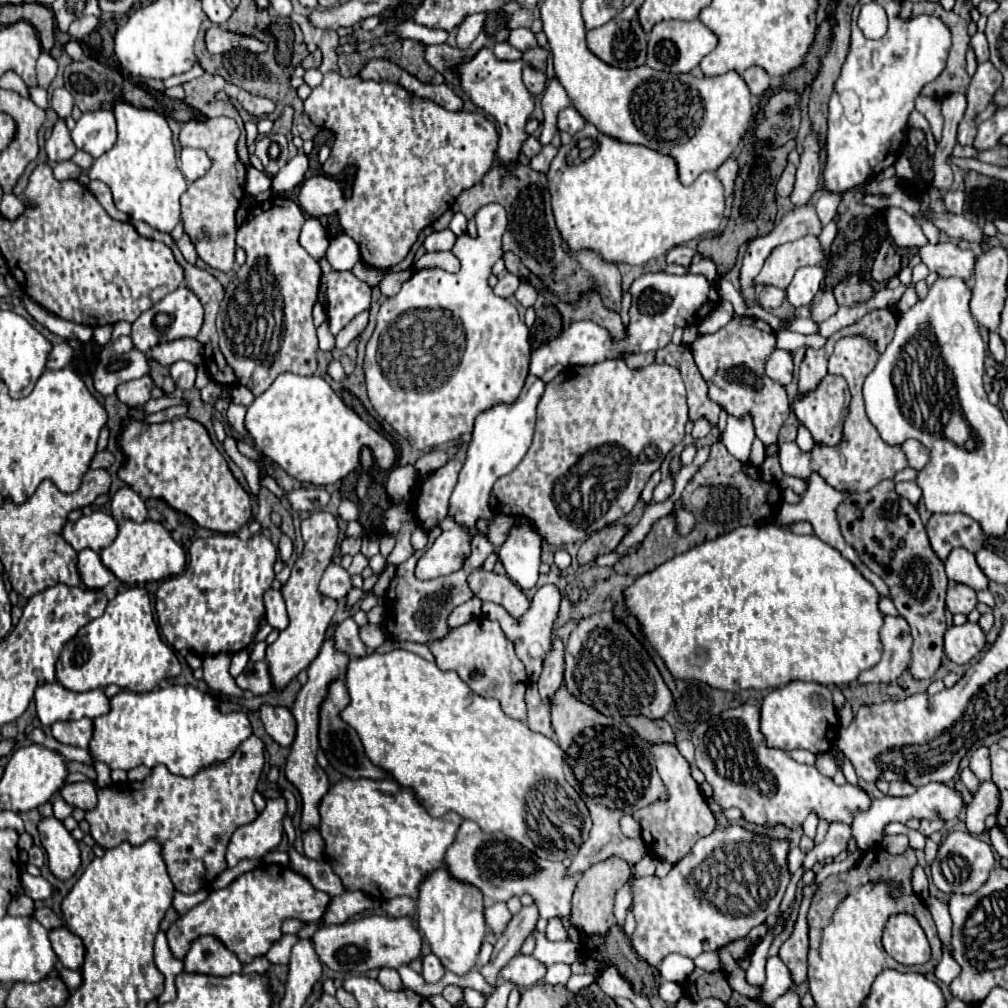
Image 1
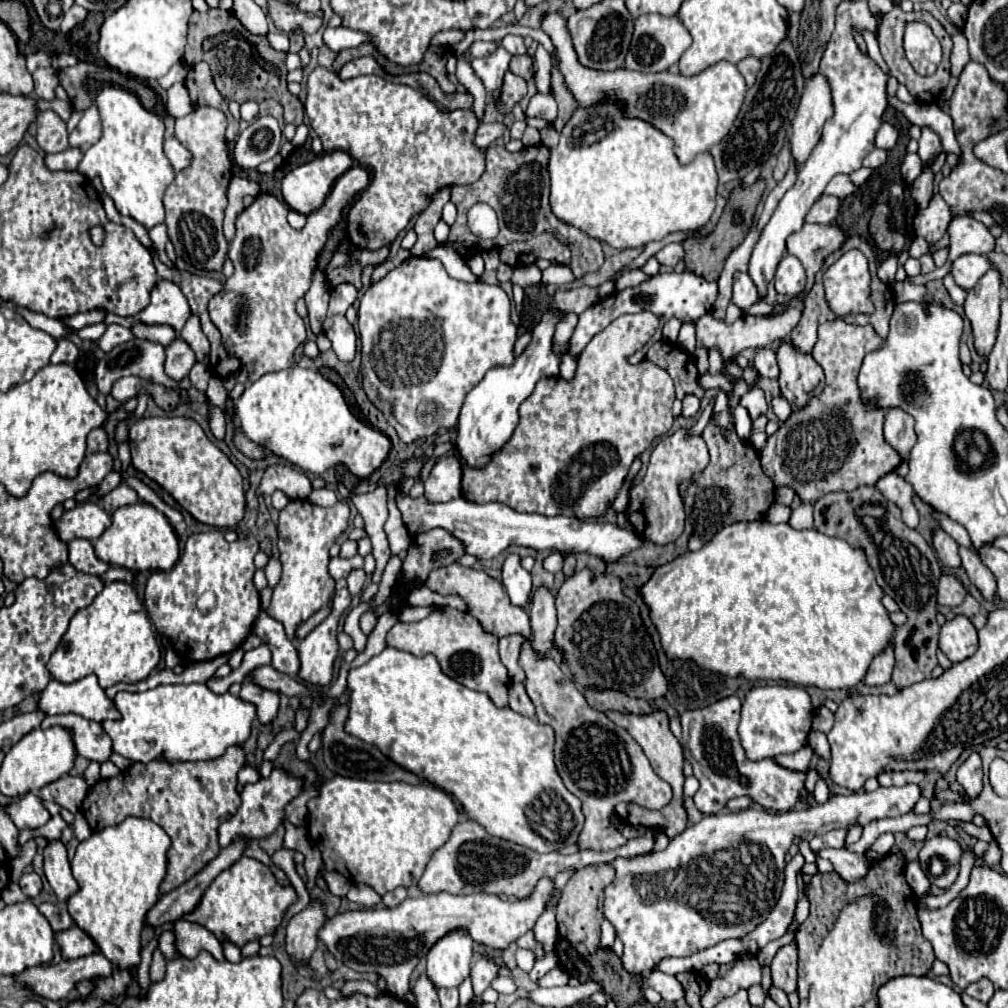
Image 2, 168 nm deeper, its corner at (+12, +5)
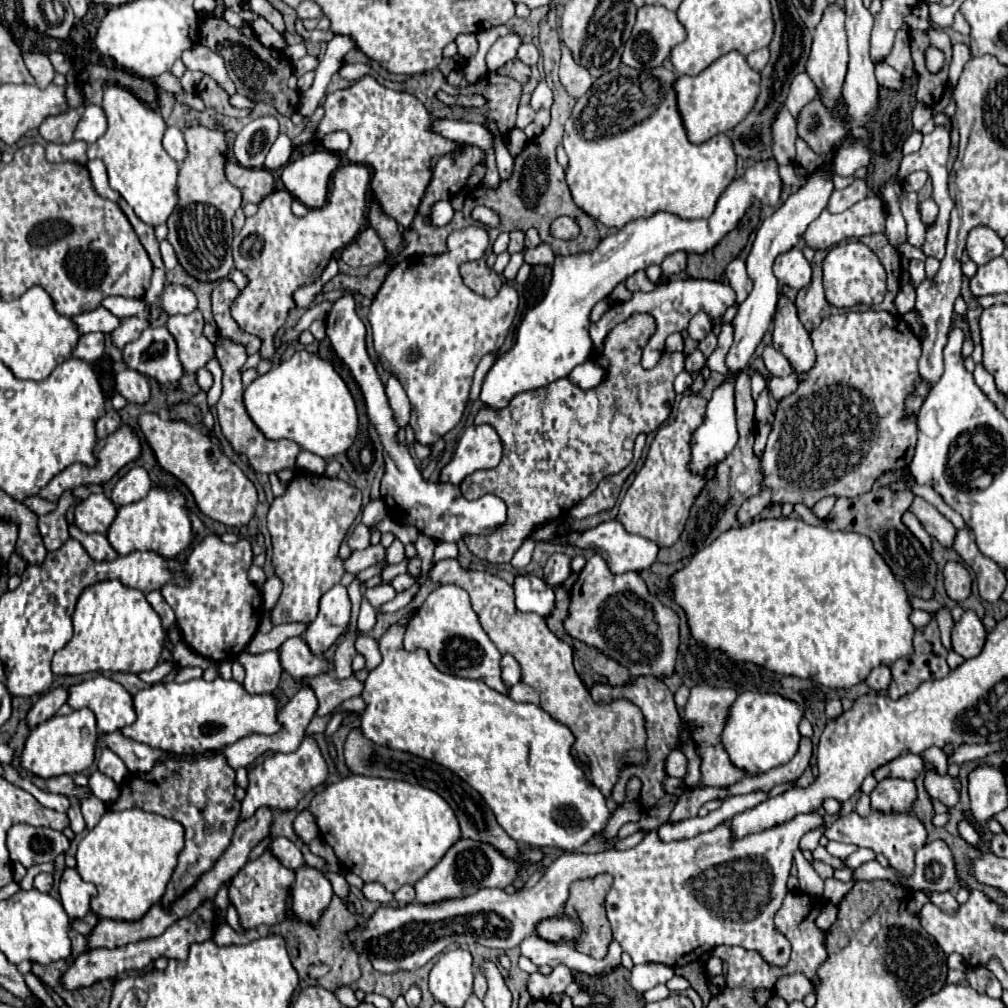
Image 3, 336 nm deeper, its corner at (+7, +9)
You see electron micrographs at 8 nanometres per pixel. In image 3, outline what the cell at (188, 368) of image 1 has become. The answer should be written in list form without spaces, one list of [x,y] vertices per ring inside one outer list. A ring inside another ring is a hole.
[[[198,309],[189,315],[170,315],[166,327],[178,341],[186,373],[196,373],[214,357],[214,345],[203,335],[204,318]]]

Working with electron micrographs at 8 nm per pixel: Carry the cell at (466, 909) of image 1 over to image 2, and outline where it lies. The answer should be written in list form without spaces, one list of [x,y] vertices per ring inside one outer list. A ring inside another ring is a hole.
[[[463,929],[445,933],[427,953],[427,977],[435,987],[459,987],[471,971],[471,937]]]

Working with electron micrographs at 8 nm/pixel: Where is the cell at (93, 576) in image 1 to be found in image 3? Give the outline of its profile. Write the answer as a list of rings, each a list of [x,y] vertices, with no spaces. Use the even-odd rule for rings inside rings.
[[[72,525],[70,527],[70,535],[74,539],[78,539],[84,545],[84,549],[88,551],[88,555],[92,559],[96,559],[96,561],[112,561],[112,559],[118,557],[118,553],[110,545],[108,537],[102,535],[102,533],[84,533],[76,525]]]

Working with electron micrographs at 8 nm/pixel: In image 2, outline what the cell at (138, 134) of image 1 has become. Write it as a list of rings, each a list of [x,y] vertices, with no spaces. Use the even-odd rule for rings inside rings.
[[[103,87],[95,103],[103,119],[103,137],[83,155],[77,171],[89,179],[99,177],[121,215],[133,217],[147,229],[163,223],[163,195],[175,179],[175,171],[163,153],[163,121],[121,87]]]

